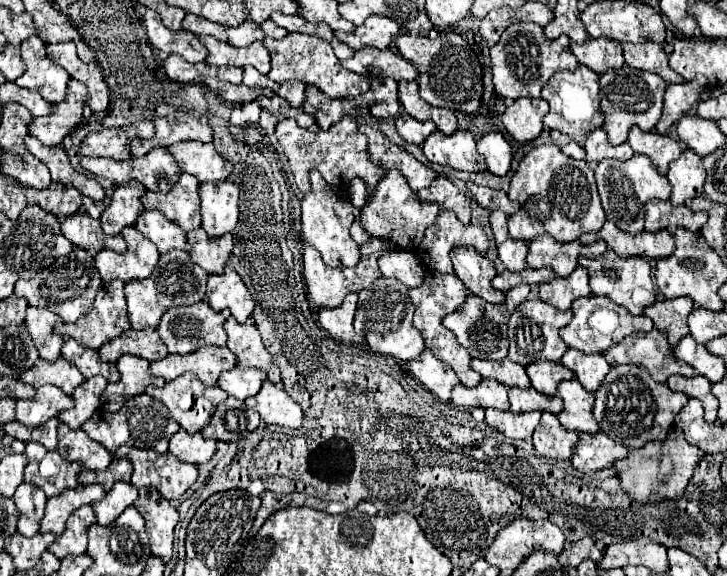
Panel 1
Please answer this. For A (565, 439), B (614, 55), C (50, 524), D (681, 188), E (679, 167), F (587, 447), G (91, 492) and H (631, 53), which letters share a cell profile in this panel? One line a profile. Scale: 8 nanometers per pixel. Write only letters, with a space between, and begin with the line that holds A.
A
B
C G
D E
F
H

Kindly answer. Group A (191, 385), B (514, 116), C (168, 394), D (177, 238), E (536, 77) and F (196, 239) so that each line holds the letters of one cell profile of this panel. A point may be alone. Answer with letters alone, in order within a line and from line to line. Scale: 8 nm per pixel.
A C
B
D
E
F

